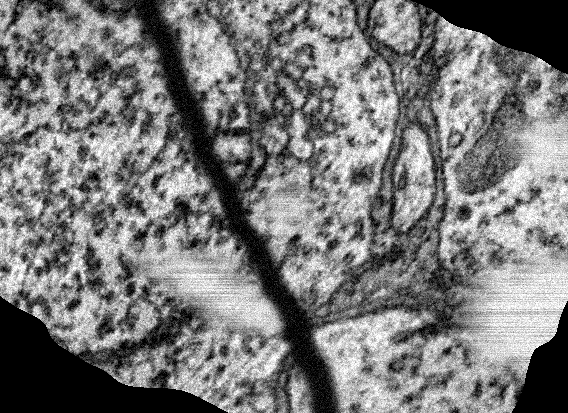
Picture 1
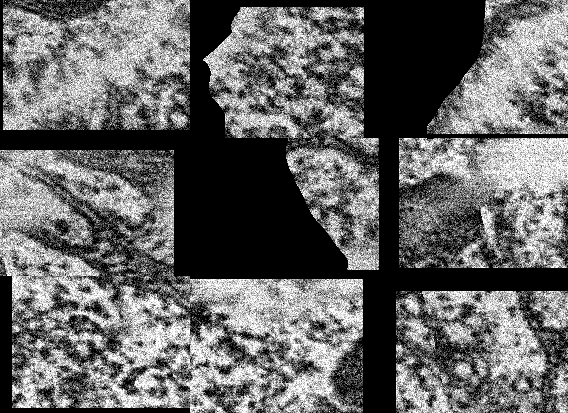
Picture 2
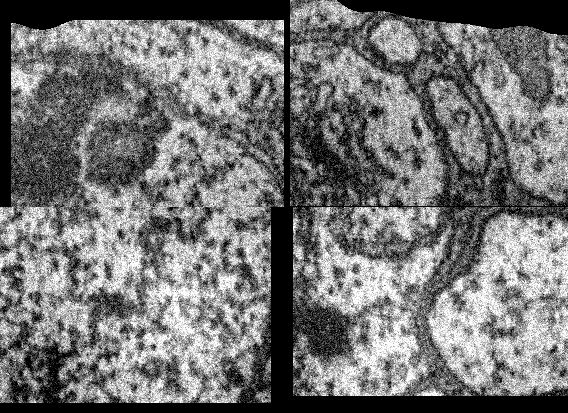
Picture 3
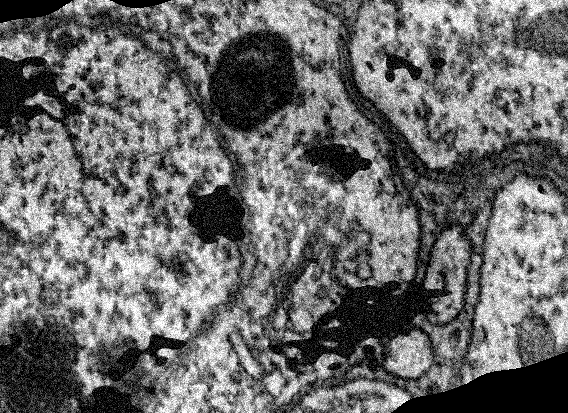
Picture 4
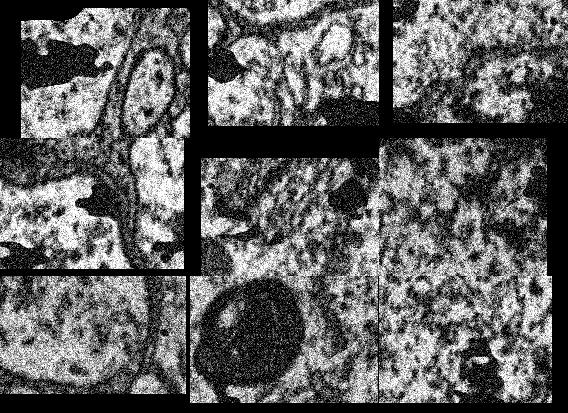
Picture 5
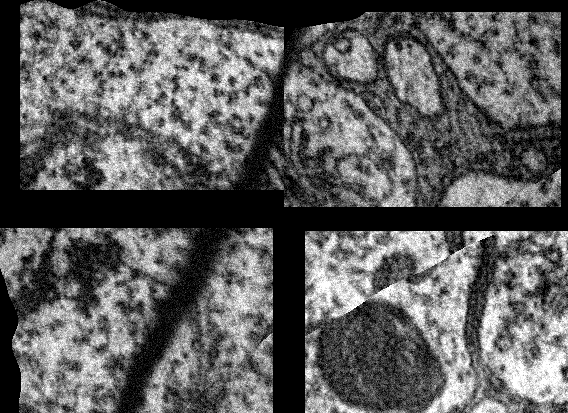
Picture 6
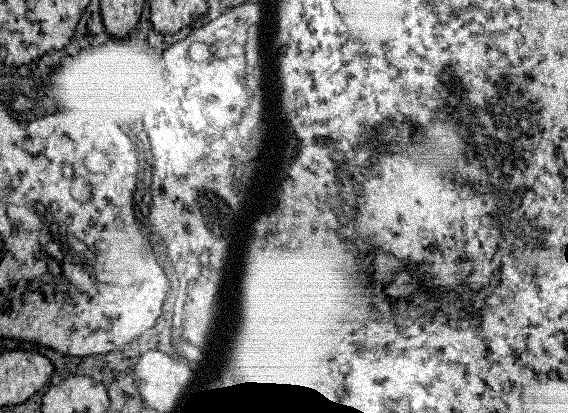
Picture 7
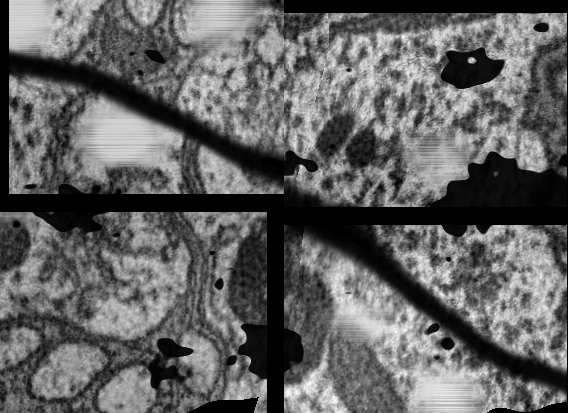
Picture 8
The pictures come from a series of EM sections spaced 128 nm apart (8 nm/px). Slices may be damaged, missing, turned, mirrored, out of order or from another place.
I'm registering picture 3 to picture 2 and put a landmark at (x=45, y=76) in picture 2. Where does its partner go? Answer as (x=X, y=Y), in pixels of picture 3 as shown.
(x=361, y=330)

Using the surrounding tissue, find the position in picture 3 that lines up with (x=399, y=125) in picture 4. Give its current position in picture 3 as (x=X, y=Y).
(x=458, y=250)

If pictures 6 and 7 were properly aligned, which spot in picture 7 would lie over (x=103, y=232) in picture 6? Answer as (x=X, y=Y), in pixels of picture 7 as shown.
(x=442, y=110)

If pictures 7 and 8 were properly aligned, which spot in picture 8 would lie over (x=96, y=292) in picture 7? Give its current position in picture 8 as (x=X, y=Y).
(x=127, y=276)

